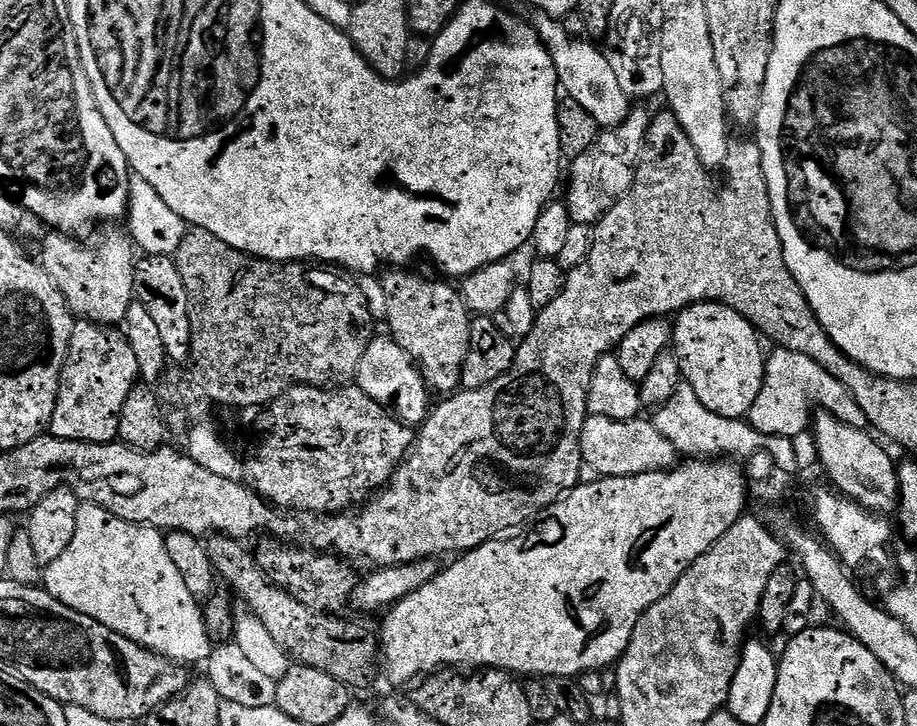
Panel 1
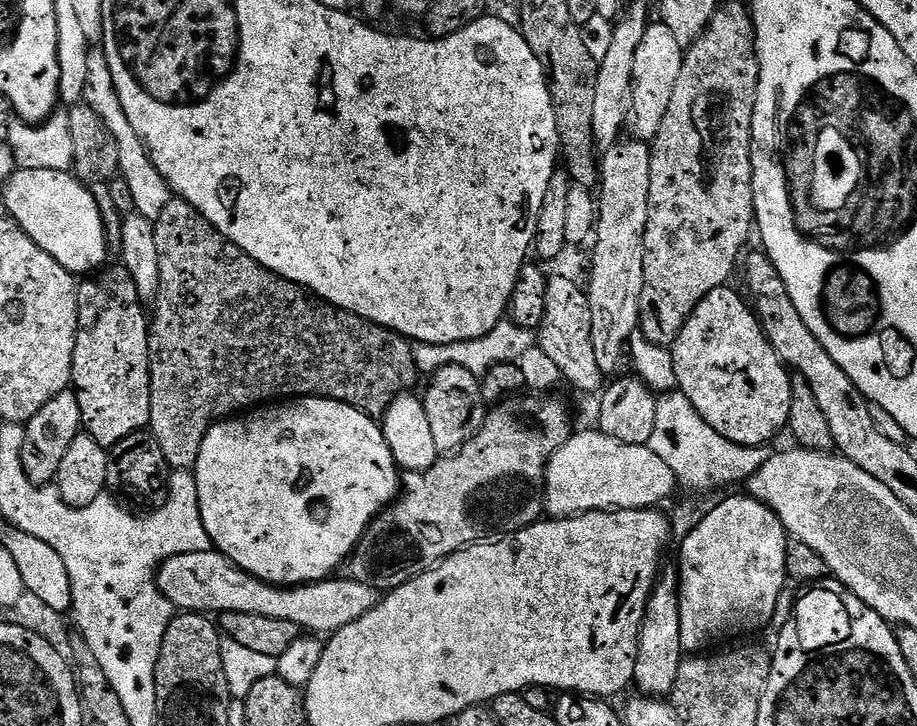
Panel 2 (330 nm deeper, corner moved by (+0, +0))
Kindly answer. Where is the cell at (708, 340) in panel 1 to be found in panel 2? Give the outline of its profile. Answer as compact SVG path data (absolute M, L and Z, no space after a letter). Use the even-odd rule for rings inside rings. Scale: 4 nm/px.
M732 286L715 288L698 302L694 314L682 326L682 334L678 334L676 343L671 345L676 388L706 418L722 438L730 438L730 442L738 442L738 446L763 448L771 445L771 440L781 431L785 431L790 418L791 375L789 369L780 361L776 351L765 338L764 331L749 301L744 300L732 289Z

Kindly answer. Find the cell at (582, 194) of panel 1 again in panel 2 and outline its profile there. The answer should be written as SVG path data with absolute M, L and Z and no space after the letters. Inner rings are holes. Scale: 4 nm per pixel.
M649 23L646 34L642 34L638 54L634 54L632 75L630 129L632 128L631 135L635 139L651 142L658 134L658 126L662 126L662 118L666 118L666 106L670 106L670 97L674 94L678 74L682 74L685 51L685 45L680 44L678 38L674 38L670 26L665 24Z

